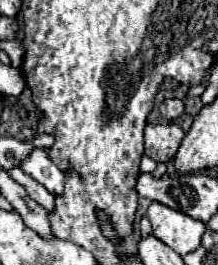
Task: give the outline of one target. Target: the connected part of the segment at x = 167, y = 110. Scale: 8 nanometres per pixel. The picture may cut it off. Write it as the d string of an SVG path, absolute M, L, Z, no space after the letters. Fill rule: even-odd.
M169 98L169 102L163 102L163 104L159 106L161 118L163 118L163 120L169 120L169 122L175 120L175 118L179 118L181 112L183 112L183 102L181 102L179 98Z

